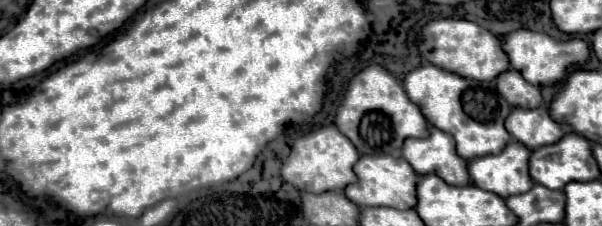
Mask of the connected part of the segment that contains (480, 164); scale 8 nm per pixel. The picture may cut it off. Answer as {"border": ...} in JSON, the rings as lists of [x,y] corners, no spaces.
{"border":[[[510,141],[502,153],[484,155],[468,163],[468,173],[472,183],[480,189],[488,189],[490,193],[504,197],[526,193],[532,189],[532,179],[528,175],[528,155],[518,141]]]}

